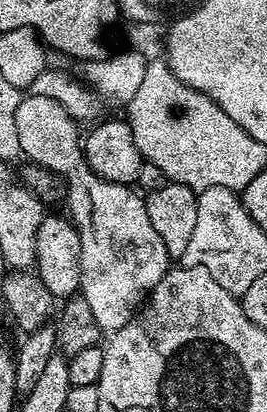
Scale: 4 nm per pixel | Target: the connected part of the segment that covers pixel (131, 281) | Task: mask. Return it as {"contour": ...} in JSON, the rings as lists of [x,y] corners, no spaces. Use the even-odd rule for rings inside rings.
{"contour":[[[76,157],[76,165],[72,169],[64,169],[66,178],[67,212],[79,233],[81,244],[80,295],[86,299],[95,322],[103,332],[111,333],[121,329],[132,318],[132,314],[142,305],[152,292],[154,286],[162,279],[162,275],[170,268],[170,258],[165,243],[158,236],[158,231],[150,224],[146,213],[144,197],[129,186],[110,183],[94,175],[87,168],[84,157]]]}

